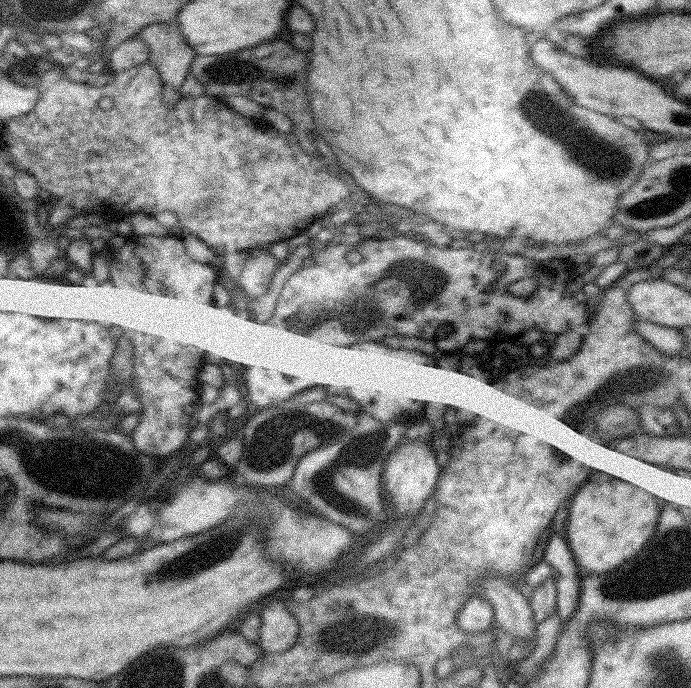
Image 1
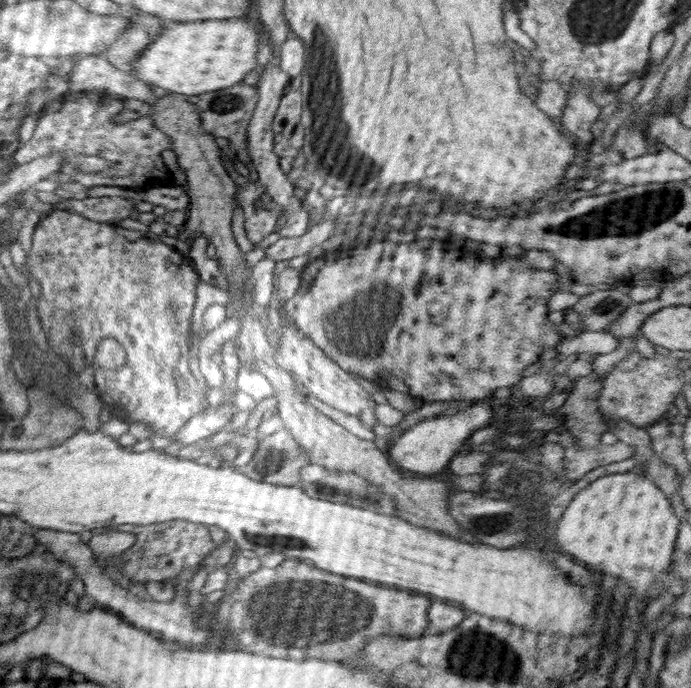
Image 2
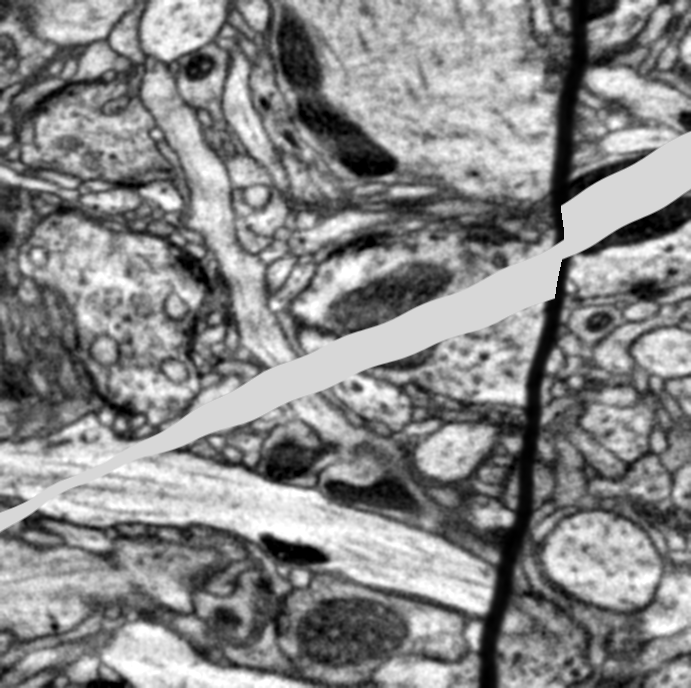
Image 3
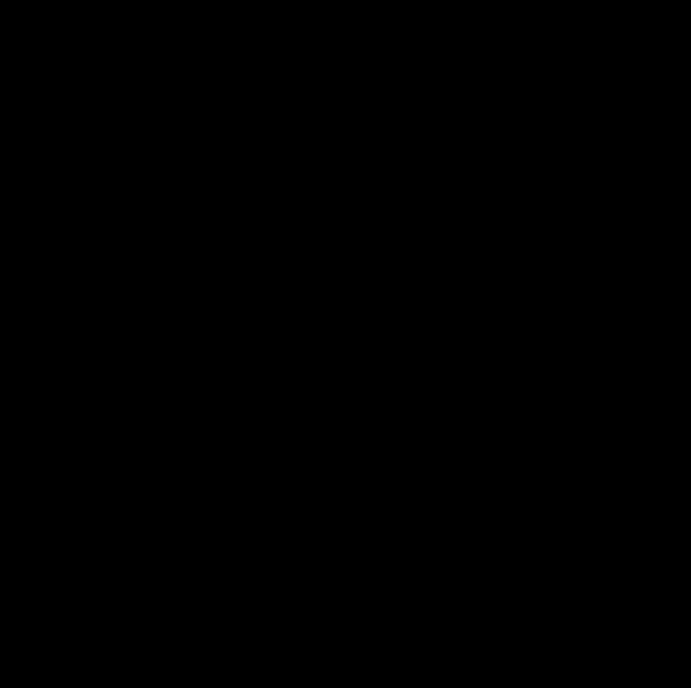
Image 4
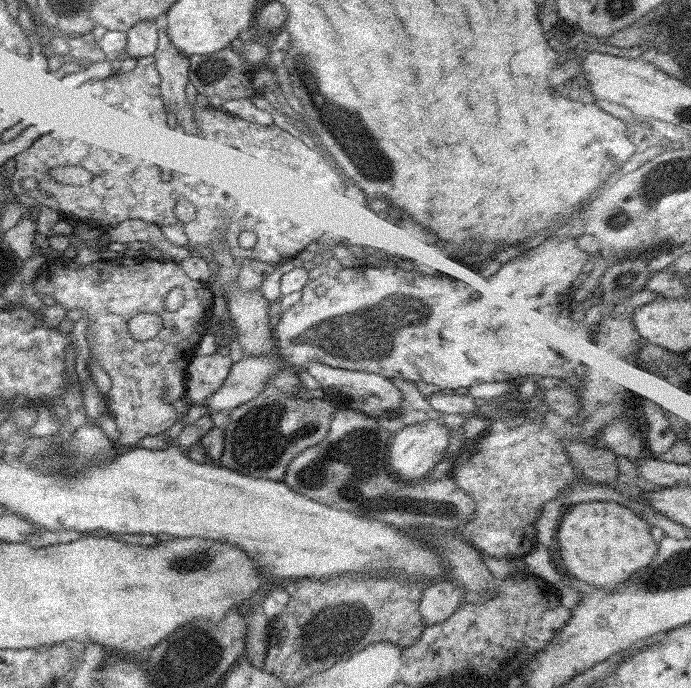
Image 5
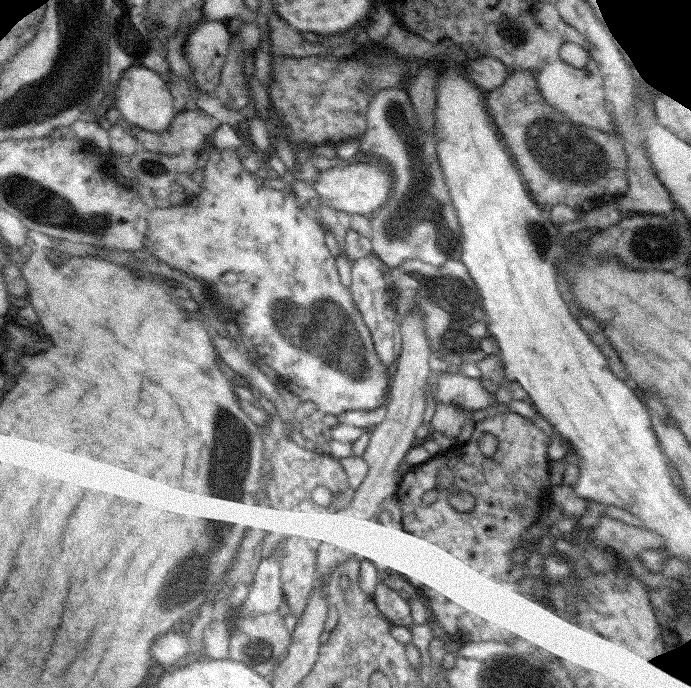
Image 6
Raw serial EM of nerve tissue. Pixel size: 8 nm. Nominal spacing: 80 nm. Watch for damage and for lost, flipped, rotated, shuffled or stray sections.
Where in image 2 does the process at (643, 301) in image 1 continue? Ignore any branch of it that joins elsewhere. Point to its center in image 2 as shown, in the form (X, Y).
(681, 328)

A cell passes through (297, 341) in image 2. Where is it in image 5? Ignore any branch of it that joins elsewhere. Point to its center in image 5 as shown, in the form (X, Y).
(368, 393)

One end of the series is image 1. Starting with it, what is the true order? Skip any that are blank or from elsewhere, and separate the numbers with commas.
1, 5, 6, 3, 2

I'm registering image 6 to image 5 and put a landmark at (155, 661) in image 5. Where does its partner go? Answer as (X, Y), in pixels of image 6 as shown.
(690, 262)

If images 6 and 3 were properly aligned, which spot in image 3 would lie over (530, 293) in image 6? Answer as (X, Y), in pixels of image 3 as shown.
(246, 512)

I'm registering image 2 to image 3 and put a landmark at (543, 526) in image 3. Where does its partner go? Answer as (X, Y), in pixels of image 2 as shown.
(564, 499)

